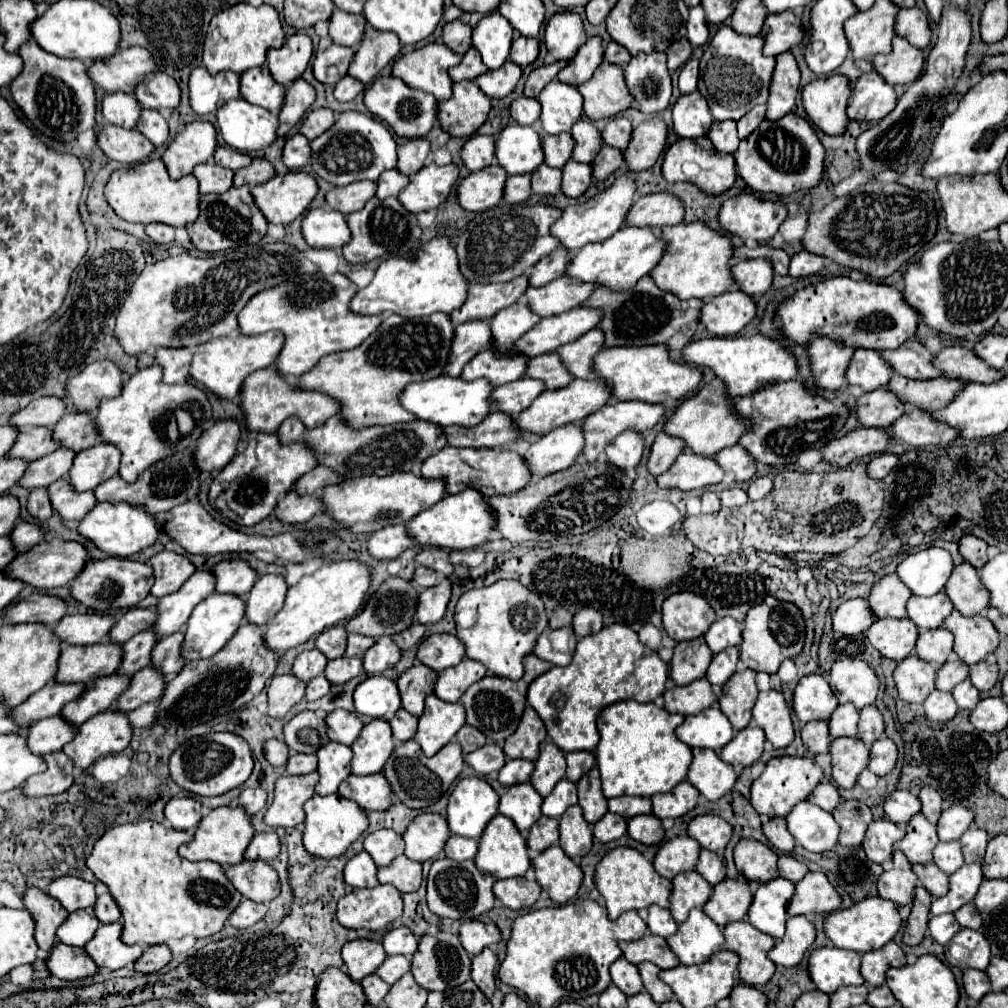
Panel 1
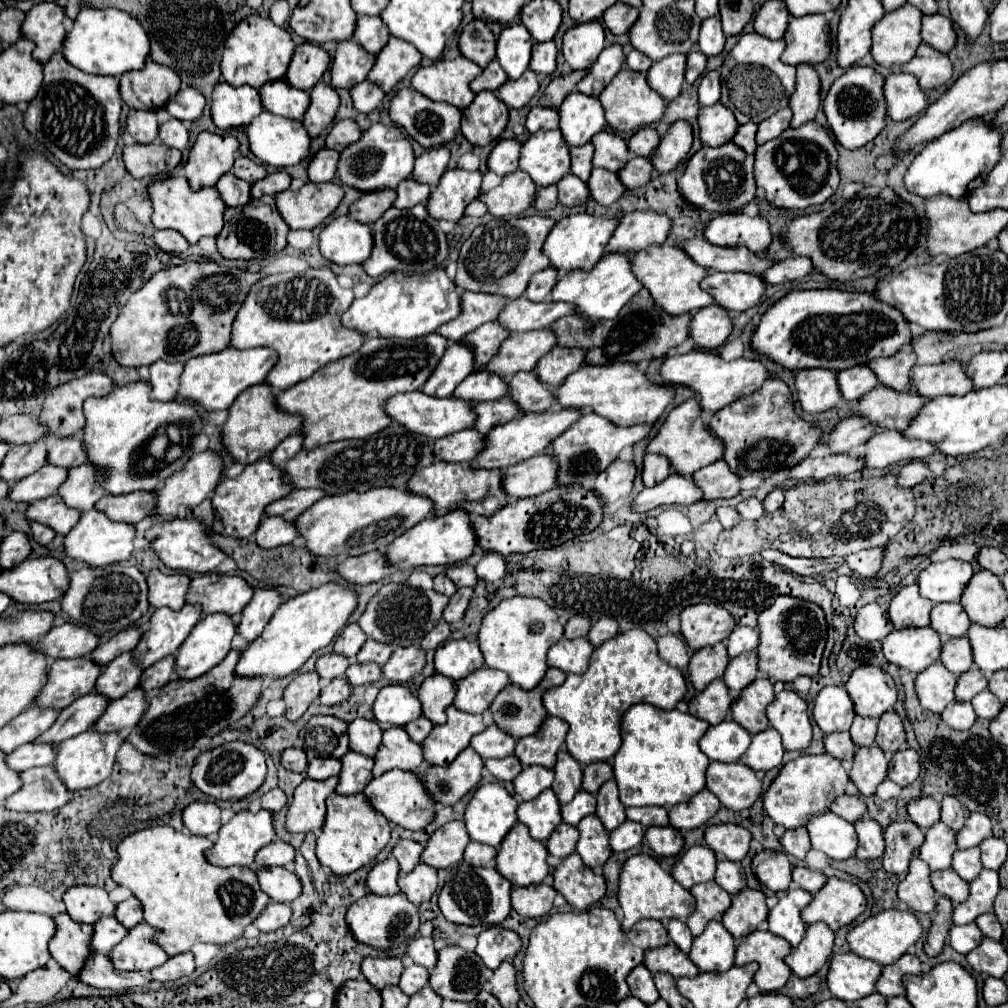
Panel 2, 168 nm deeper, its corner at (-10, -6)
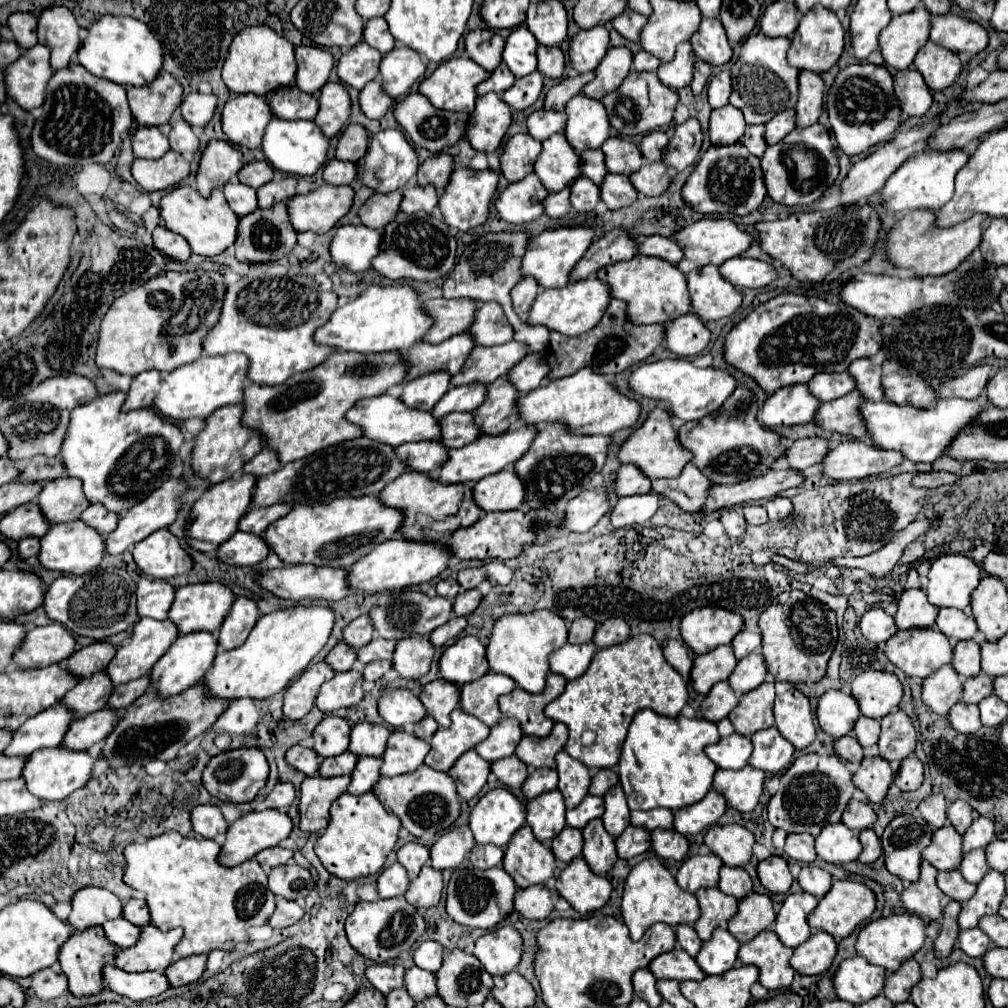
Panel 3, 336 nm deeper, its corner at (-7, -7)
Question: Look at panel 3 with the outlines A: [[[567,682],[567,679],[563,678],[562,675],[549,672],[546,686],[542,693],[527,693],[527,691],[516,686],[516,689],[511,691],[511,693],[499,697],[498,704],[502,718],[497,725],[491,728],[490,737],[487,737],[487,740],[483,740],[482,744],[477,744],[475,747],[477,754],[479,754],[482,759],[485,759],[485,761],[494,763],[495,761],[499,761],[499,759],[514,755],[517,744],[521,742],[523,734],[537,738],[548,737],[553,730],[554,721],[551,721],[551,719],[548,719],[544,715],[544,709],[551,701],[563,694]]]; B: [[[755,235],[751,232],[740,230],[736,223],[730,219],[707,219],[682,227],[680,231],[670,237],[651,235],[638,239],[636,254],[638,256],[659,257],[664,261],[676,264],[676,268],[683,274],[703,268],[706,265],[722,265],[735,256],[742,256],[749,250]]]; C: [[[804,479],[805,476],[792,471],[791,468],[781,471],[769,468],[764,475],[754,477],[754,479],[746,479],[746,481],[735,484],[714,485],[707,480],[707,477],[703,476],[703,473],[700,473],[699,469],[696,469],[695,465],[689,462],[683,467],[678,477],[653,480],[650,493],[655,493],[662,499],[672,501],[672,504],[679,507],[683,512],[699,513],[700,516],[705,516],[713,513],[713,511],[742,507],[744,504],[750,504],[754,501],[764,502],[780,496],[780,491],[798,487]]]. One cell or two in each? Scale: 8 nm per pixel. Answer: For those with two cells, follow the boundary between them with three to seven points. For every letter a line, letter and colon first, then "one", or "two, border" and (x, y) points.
A: two, border (502, 718), (516, 718), (520, 722), (520, 728), (524, 733)
B: two, border (670, 237), (682, 252), (682, 257), (676, 264)
C: two, border (712, 484), (707, 490), (706, 498), (699, 512)

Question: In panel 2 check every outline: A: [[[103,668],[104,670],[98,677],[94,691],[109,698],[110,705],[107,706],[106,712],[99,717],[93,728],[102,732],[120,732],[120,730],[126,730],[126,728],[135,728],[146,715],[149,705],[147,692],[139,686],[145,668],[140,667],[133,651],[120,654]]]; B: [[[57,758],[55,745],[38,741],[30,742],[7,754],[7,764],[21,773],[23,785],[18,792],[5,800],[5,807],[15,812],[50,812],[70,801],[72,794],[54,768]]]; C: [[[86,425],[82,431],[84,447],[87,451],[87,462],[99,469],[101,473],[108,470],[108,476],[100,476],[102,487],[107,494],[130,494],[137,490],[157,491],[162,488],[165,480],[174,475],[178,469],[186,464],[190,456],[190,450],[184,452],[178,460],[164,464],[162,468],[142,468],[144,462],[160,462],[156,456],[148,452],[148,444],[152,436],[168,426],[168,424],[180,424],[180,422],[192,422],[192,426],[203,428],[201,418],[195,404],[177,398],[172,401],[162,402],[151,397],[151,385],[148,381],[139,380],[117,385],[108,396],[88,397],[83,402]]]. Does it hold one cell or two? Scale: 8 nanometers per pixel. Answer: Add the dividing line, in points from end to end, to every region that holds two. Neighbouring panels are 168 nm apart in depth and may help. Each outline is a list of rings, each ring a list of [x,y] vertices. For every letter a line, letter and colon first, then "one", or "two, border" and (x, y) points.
A: two, border (138, 686), (124, 694), (110, 701)
B: two, border (53, 765), (30, 767), (20, 772)
C: one

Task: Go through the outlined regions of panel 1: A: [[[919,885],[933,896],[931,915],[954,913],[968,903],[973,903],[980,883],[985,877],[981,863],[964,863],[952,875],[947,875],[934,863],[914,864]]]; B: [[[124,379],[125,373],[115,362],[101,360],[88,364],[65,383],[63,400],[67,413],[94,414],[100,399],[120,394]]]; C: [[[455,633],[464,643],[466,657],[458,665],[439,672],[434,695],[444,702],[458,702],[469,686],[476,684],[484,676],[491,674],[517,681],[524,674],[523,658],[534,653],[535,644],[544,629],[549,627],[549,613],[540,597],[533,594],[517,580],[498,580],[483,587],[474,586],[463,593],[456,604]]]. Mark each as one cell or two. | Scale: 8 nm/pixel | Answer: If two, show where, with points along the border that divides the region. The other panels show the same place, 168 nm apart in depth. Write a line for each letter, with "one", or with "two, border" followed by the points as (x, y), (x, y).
A: two, border (949, 875), (946, 893), (933, 897)
B: one
C: two, border (466, 657), (479, 661), (488, 673)

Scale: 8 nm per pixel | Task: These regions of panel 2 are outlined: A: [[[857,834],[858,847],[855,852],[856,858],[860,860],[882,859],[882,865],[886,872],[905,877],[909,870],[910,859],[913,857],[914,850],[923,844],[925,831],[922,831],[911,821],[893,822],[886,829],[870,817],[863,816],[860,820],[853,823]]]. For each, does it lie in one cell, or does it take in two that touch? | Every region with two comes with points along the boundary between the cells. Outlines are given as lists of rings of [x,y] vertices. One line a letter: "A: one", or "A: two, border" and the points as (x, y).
A: two, border (883, 830), (884, 848), (881, 857)

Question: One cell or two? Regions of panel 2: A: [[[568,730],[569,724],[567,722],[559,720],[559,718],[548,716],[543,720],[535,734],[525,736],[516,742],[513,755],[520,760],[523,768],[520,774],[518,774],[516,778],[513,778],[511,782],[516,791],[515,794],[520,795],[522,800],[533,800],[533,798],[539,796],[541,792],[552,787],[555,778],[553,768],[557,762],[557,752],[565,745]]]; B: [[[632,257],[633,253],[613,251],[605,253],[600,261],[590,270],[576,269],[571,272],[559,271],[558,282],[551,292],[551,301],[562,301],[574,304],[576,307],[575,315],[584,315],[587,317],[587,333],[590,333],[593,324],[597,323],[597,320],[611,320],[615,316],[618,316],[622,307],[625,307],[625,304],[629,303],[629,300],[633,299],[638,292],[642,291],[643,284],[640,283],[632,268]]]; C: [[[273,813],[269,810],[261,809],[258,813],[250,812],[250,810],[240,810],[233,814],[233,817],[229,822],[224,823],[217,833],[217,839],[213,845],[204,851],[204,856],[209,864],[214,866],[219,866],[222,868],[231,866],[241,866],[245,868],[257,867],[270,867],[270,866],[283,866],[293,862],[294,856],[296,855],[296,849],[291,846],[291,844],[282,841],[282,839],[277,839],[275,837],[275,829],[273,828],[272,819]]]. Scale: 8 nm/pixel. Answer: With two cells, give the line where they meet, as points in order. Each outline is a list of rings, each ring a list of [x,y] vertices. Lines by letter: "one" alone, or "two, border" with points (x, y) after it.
A: two, border (523, 766), (537, 764), (552, 769)
B: one
C: two, border (275, 838), (255, 854), (254, 865)

